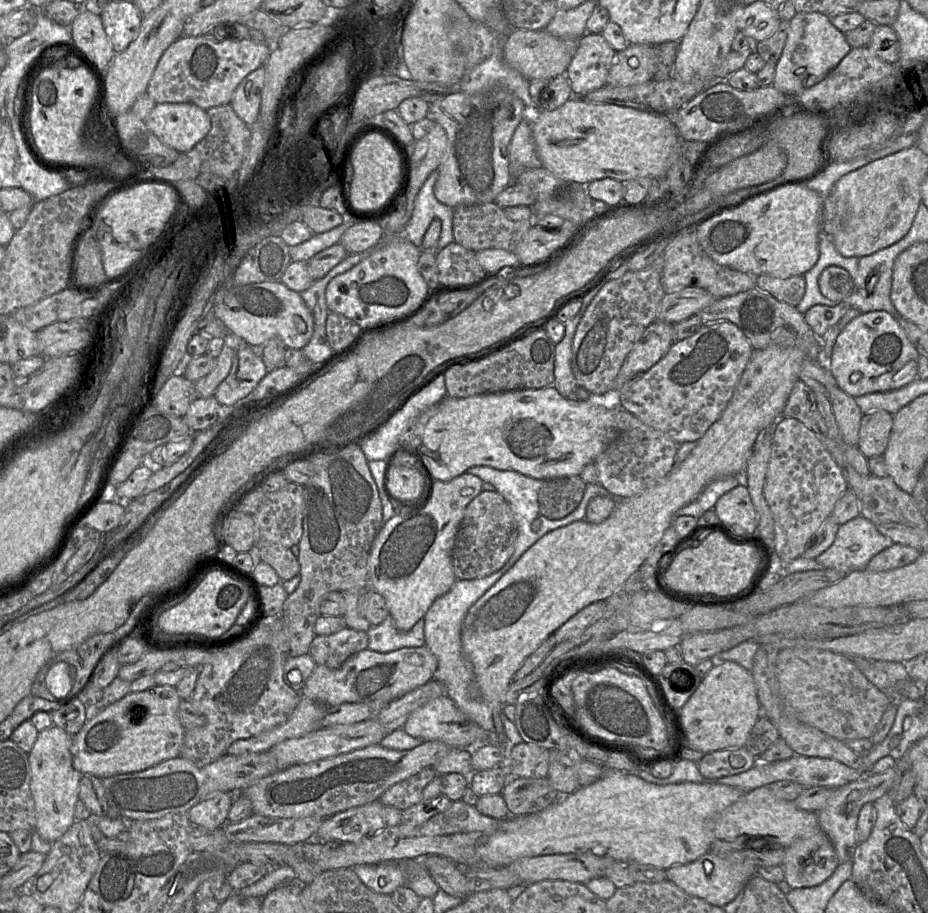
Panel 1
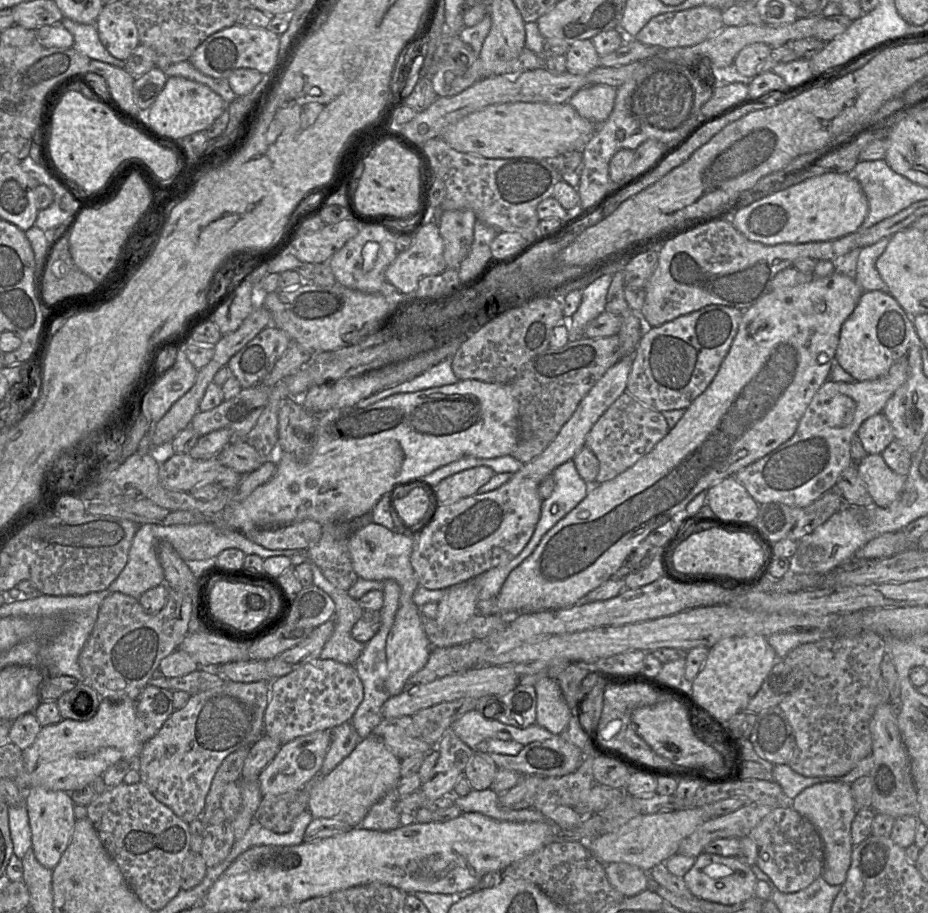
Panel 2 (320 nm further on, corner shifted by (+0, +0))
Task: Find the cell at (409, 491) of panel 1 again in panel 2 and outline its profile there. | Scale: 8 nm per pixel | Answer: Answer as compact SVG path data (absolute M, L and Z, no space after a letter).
M420 487L408 488L406 494L394 502L403 524L406 523L411 528L417 528L425 521L432 504L432 497Z

